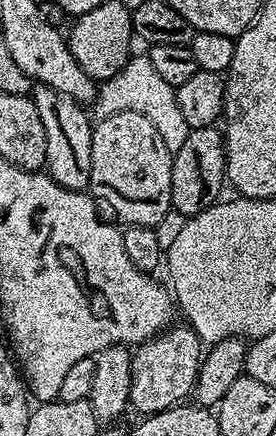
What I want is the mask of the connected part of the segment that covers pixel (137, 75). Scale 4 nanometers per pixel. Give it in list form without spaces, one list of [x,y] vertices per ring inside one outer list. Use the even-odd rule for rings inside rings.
[[[145,54],[134,55],[116,75],[104,81],[98,87],[97,98],[91,105],[92,115],[97,118],[138,110],[143,110],[145,117],[157,125],[159,138],[163,138],[169,152],[179,151],[183,142],[187,142],[191,129],[187,118],[183,118],[183,110],[179,108],[177,90],[152,68],[149,57]]]

